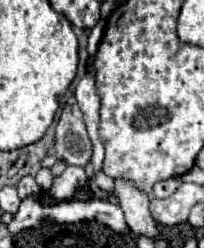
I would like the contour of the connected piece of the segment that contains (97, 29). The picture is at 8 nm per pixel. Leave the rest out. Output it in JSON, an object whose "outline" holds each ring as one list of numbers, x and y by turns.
{"outline":[[100,19,94,28,91,29,91,32,88,37,87,51,89,53,88,59,94,55,99,47,100,41,104,35,104,30,106,27,106,21]]}

